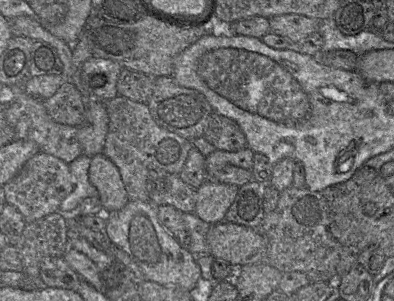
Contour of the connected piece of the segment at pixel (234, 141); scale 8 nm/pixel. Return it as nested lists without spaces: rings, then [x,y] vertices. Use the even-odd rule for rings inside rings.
[[[214,111],[203,137],[221,151],[235,152],[247,147],[246,137],[238,124]]]

